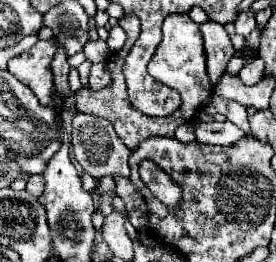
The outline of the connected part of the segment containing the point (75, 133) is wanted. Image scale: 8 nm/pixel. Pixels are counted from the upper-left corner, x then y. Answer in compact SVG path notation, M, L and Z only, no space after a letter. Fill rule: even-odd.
M80 112L74 114L70 136L72 136L74 158L84 168L84 172L92 174L94 178L102 178L106 174L120 174L120 176L126 176L126 178L130 176L130 166L128 166L130 150L124 146L124 142L116 136L114 128L104 118L80 114Z

